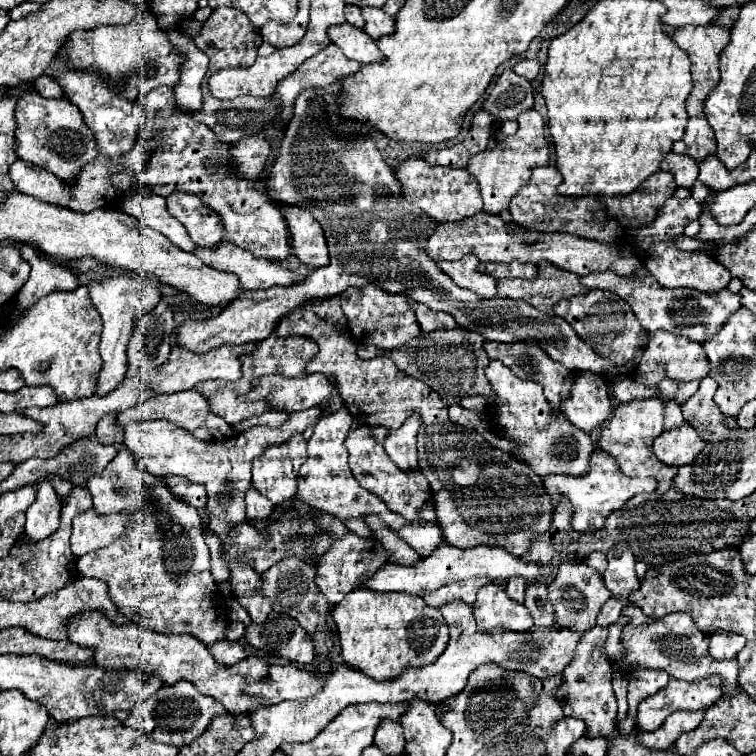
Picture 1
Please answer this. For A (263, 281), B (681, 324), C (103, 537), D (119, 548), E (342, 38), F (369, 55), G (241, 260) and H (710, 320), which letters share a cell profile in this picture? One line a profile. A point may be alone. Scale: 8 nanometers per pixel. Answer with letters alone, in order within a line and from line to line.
A G
B H
C
D
E F

